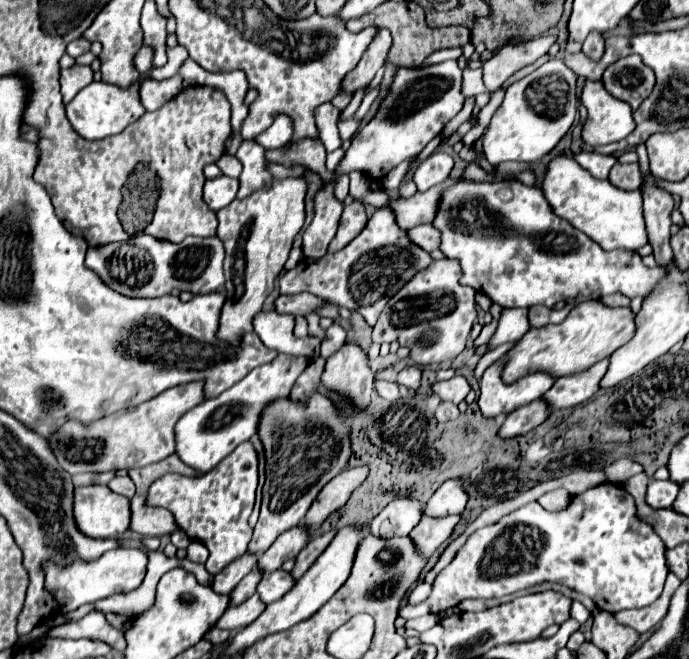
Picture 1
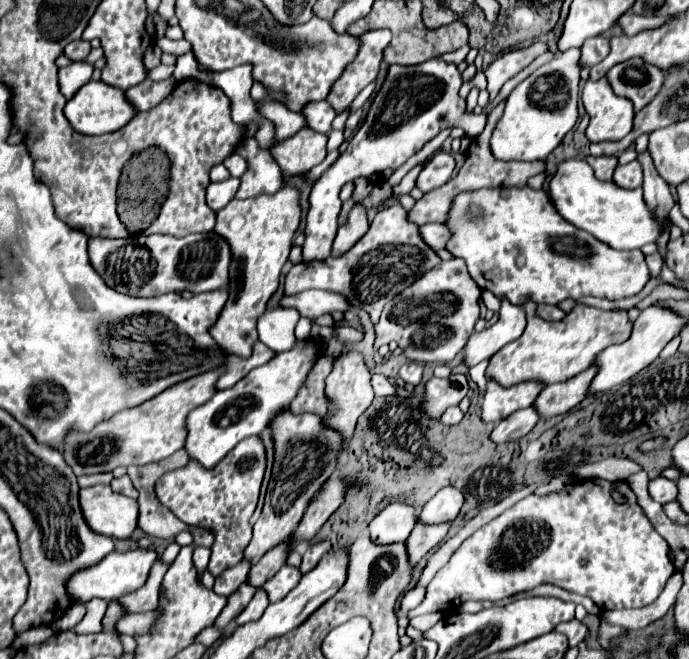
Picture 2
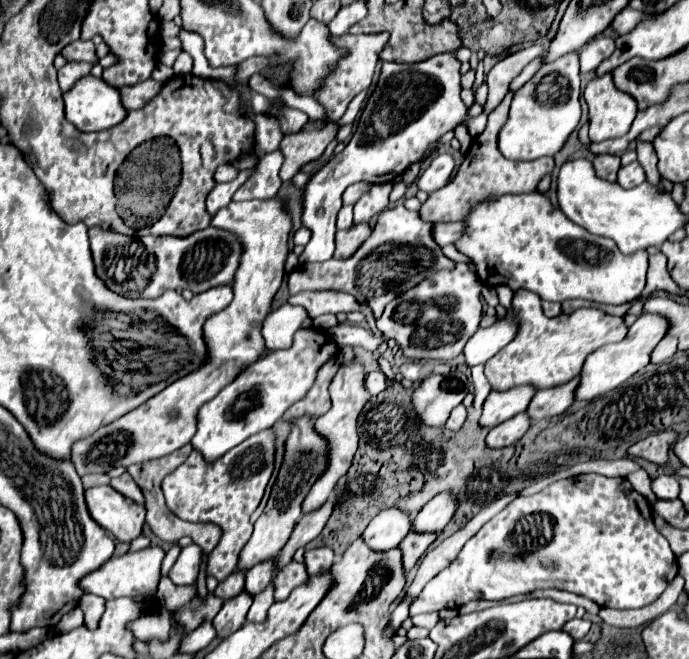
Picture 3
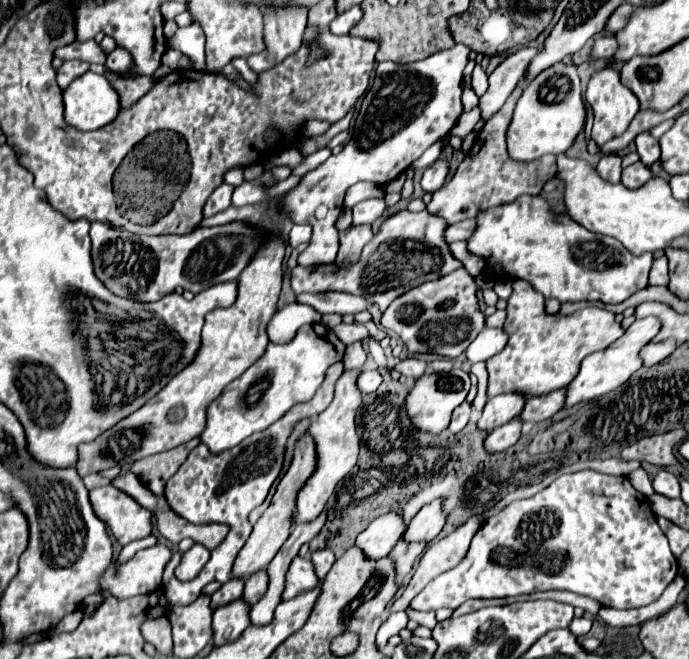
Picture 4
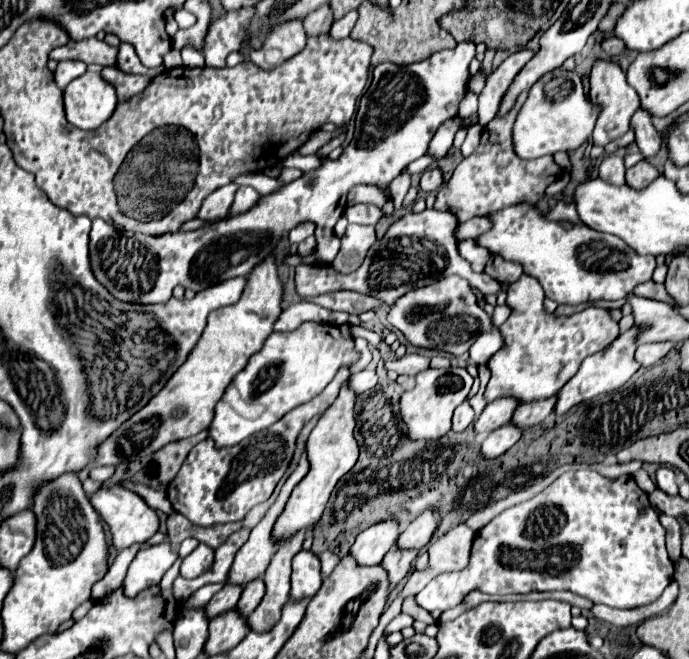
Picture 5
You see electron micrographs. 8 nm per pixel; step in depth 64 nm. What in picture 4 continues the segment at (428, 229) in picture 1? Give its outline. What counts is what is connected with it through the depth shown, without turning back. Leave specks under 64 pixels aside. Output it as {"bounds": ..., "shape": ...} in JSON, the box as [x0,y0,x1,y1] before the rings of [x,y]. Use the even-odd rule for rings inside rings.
{"bounds":[446,218,476,242],"shape":[[[476,218],[472,220],[464,220],[460,224],[452,224],[446,230],[446,242],[456,242],[456,240],[468,240],[468,236],[472,236],[472,232],[476,230]]]}

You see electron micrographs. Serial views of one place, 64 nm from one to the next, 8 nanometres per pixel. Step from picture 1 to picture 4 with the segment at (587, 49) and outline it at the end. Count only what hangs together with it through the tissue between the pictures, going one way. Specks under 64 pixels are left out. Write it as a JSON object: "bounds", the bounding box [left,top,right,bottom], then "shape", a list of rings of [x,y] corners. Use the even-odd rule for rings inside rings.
{"bounds":[590,36,616,58],"shape":[[[598,36],[592,50],[590,50],[590,58],[612,58],[616,54],[616,38],[614,36]]]}

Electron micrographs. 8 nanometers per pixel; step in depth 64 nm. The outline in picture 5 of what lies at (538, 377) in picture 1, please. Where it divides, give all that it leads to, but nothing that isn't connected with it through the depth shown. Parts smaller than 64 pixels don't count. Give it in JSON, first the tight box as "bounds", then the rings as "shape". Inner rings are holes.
{"bounds":[474,398,518,434],"shape":[[[498,398],[494,402],[490,402],[484,412],[480,414],[480,418],[474,422],[474,430],[480,434],[480,432],[494,432],[496,428],[504,426],[510,422],[512,418],[512,412],[514,408],[518,406],[518,402],[514,398]]]}

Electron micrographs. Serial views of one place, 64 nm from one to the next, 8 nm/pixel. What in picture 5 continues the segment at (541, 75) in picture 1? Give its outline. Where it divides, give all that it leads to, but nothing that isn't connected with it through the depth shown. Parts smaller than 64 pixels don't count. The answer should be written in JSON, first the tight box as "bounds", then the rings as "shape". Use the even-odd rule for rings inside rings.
{"bounds":[514,68,600,160],"shape":[[[556,68],[556,72],[548,72],[532,86],[528,100],[524,102],[514,124],[514,150],[524,160],[540,158],[560,150],[576,150],[592,136],[598,114],[600,106],[592,104],[580,76],[576,72]]]}

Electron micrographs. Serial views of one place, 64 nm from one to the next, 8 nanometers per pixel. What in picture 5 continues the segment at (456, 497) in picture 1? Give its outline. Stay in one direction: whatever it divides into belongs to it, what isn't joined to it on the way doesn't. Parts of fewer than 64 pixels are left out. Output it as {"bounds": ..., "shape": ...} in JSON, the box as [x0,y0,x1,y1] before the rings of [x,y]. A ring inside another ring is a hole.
{"bounds":[396,510,436,550],"shape":[[[426,510],[422,516],[418,516],[398,538],[396,546],[398,548],[416,548],[416,550],[422,550],[432,534],[436,530],[436,518],[432,514],[432,510]]]}

